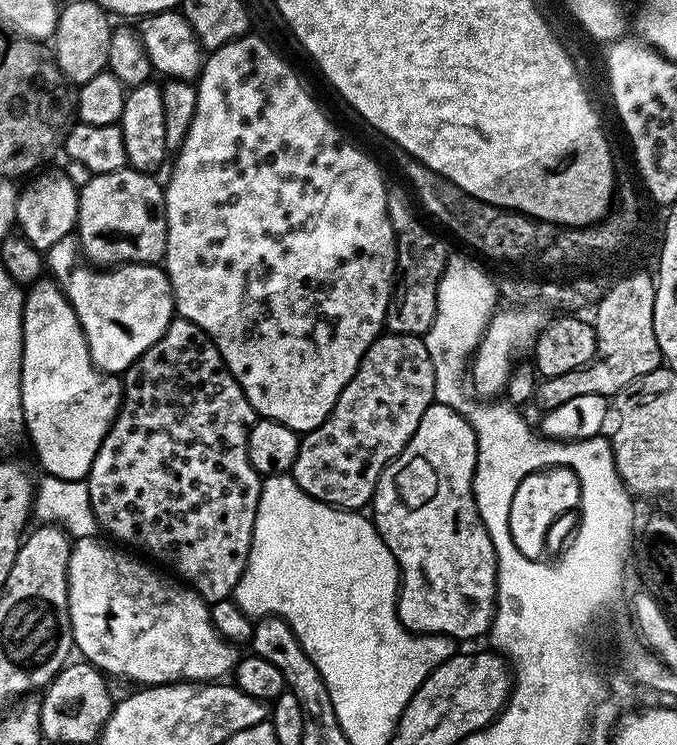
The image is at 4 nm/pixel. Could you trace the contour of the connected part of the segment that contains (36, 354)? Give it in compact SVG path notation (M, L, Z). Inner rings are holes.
M41 278L27 289L24 297L24 349L22 350L22 410L24 411L24 427L26 436L32 439L32 448L40 459L43 471L50 476L57 476L60 480L84 480L87 477L90 466L106 438L106 434L112 429L112 423L116 421L116 411L120 408L122 399L122 380L119 375L105 374L94 366L90 358L90 350L86 346L86 334L78 322L78 314L74 314L74 306L70 306L68 295L65 294L51 278Z

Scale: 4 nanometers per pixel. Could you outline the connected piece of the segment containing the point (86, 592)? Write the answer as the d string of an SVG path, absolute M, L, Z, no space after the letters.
M87 536L75 541L68 559L68 609L75 651L81 652L87 663L109 677L121 676L124 680L133 680L136 686L216 682L227 677L224 675L227 672L229 675L240 663L242 652L237 645L229 644L218 634L209 601L203 600L193 588L165 574L159 567L143 564L139 555L107 539L100 539Z

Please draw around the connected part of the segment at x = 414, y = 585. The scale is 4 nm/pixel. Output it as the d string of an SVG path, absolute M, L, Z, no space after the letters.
M434 402L422 414L410 442L384 467L376 483L370 519L396 559L402 581L396 613L413 634L433 632L436 636L472 640L491 629L496 614L496 551L476 509L476 495L472 492L475 476L476 435L470 422L450 406Z

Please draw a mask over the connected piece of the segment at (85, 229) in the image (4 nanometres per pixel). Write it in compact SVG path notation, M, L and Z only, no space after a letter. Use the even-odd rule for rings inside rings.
M130 167L119 168L113 172L97 172L90 178L90 182L86 182L86 186L80 189L80 205L78 206L78 218L74 229L75 235L80 241L81 253L89 265L92 266L119 266L122 264L156 264L163 261L164 251L166 250L166 206L164 205L164 188L156 181L155 175L147 172L137 172L136 169Z

